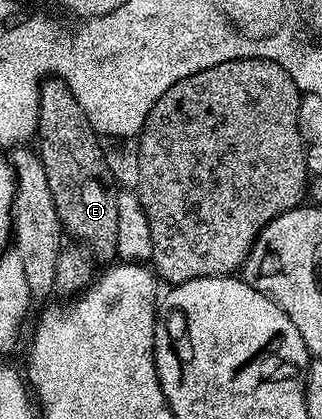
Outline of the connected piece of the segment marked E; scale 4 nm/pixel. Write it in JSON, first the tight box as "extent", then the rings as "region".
{"extent":[34,76,118,262],"region":[[[57,76],[47,78],[40,86],[40,110],[34,141],[40,144],[38,154],[45,167],[63,232],[73,242],[86,246],[97,262],[115,262],[118,239],[116,177],[104,158],[101,134],[94,131],[86,111],[78,107],[74,91],[70,91],[70,87],[66,87],[66,83]]]}

